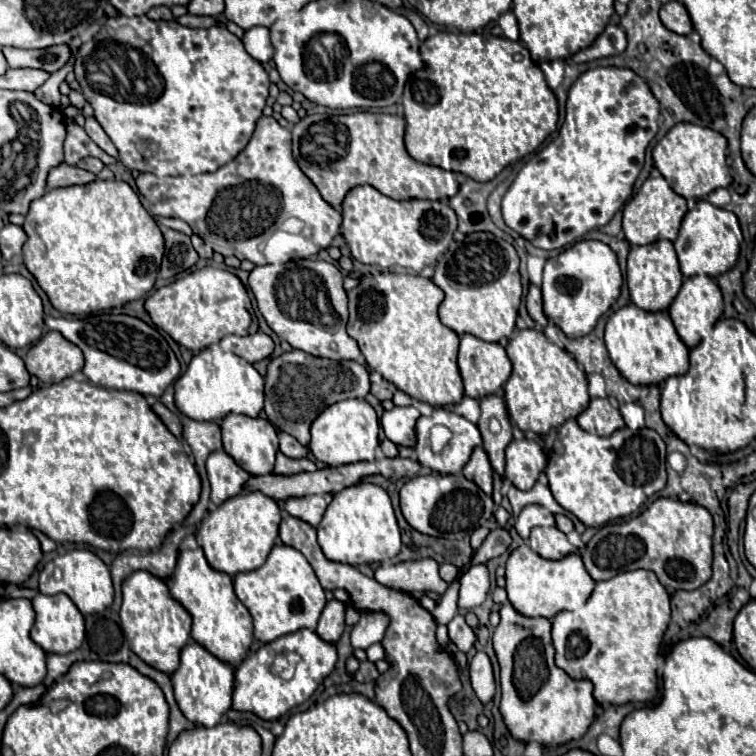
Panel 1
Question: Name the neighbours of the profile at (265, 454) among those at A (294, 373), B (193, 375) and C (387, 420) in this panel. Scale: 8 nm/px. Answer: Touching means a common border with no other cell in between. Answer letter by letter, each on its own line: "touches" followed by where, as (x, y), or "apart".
A: touches (272, 423)
B: touches (240, 414)
C: apart

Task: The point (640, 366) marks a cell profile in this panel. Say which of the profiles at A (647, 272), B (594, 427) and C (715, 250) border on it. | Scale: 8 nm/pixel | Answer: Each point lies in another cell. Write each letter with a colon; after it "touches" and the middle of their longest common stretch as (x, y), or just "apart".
A: touches (647, 310)
B: apart
C: apart

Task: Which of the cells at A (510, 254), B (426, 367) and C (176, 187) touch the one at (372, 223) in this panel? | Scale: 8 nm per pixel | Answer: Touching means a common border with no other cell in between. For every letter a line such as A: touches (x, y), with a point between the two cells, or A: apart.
A: touches (442, 253)
B: touches (411, 272)
C: touches (341, 220)

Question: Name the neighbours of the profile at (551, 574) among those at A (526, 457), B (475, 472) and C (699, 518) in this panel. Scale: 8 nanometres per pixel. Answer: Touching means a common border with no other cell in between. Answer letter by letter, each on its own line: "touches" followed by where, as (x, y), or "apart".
A: apart
B: apart
C: touches (585, 567)

